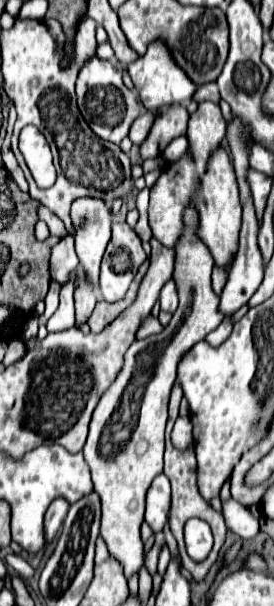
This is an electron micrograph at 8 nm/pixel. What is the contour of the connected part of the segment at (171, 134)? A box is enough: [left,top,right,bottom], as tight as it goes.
[141,105,189,159]

